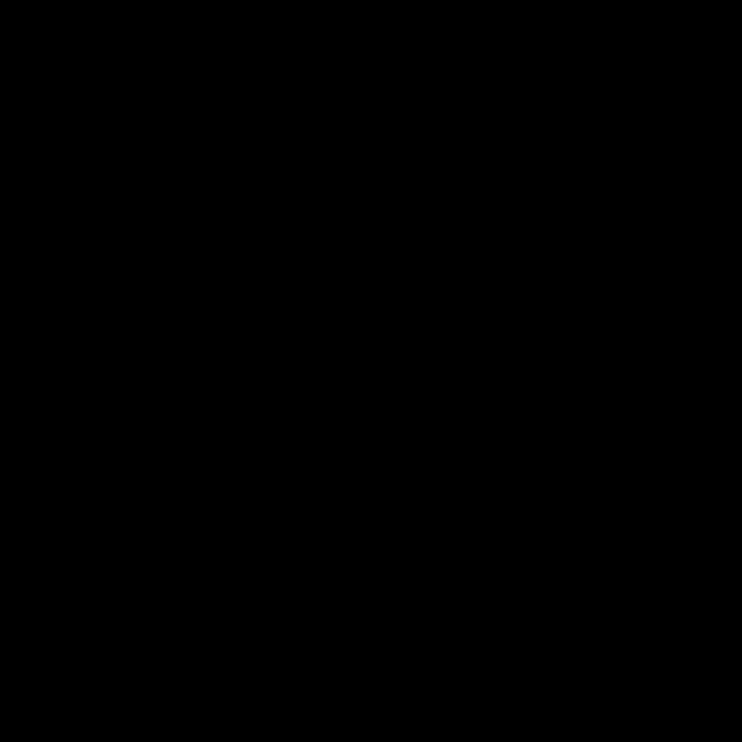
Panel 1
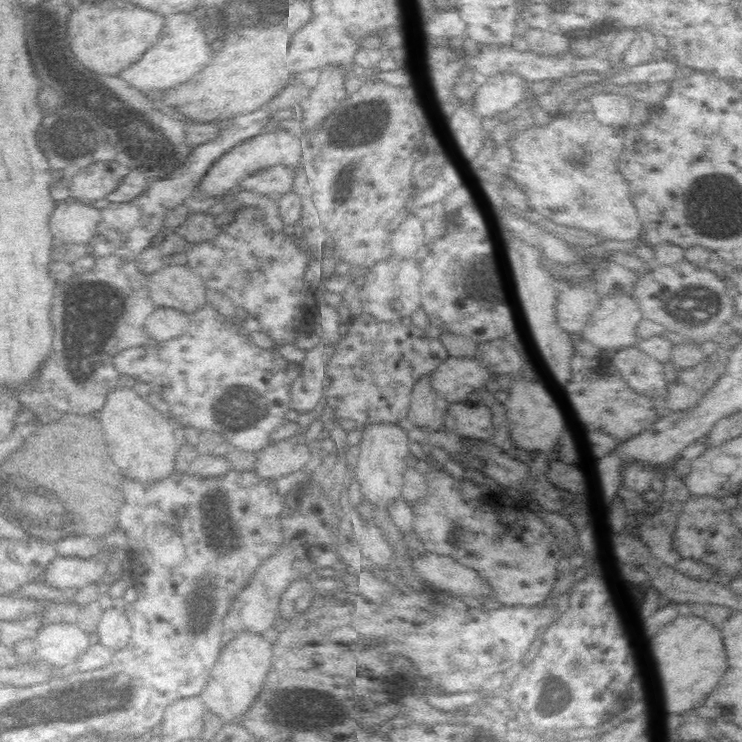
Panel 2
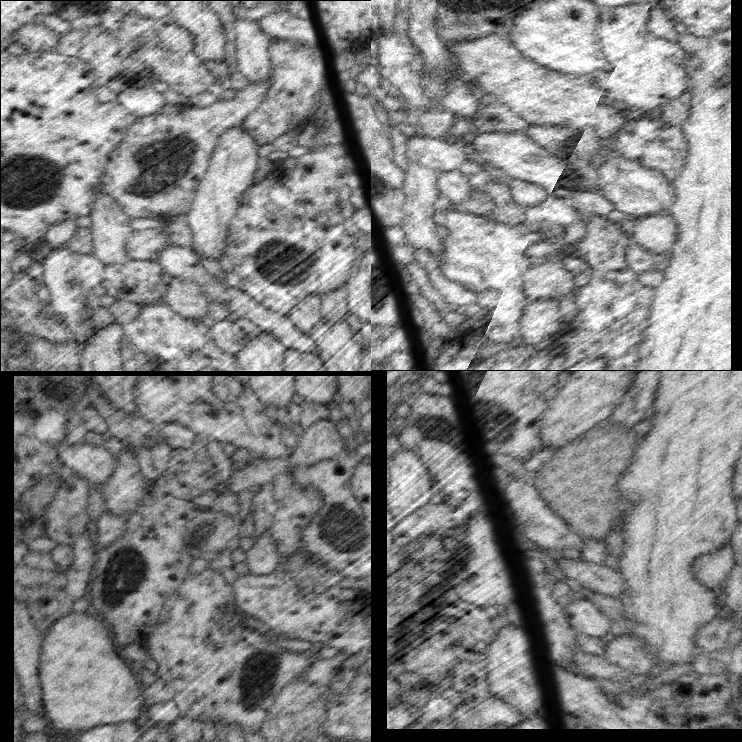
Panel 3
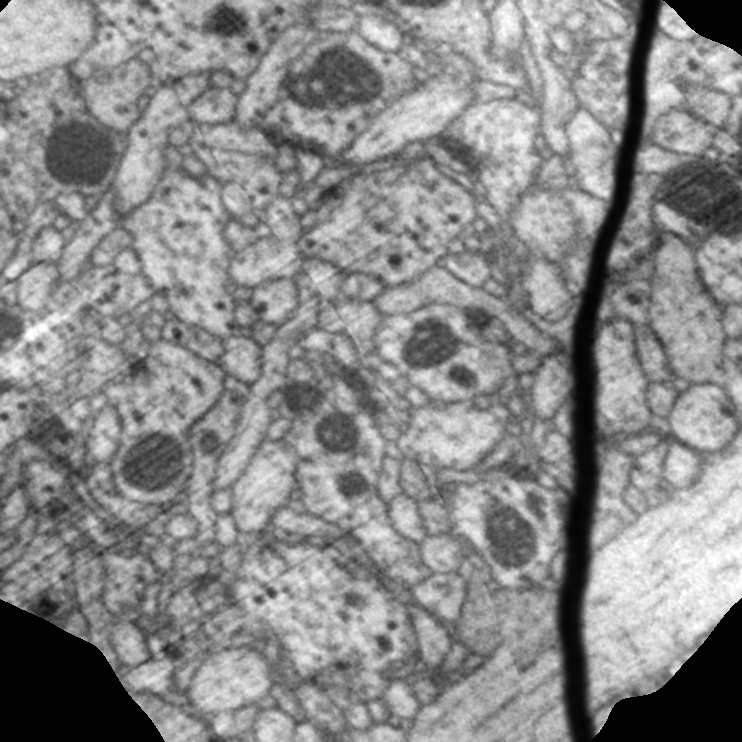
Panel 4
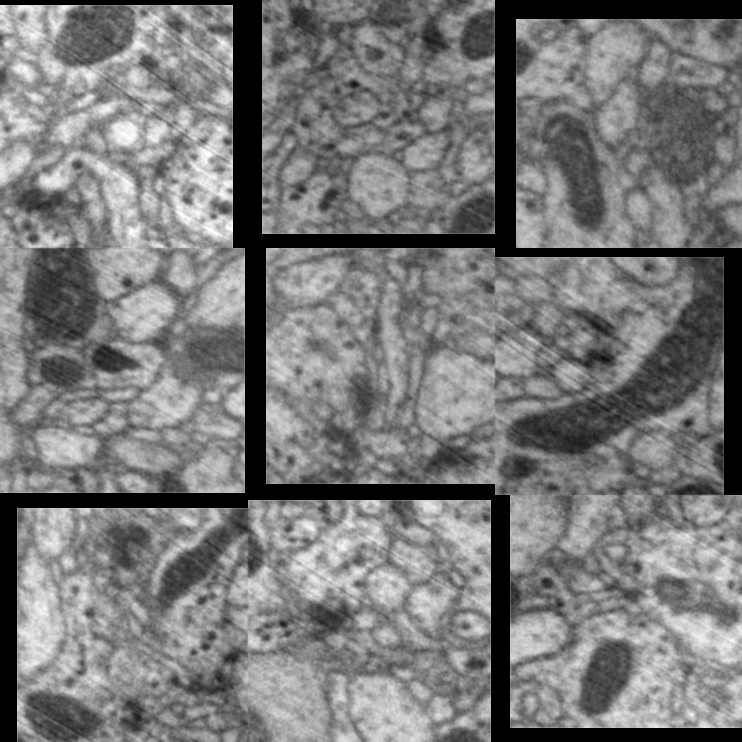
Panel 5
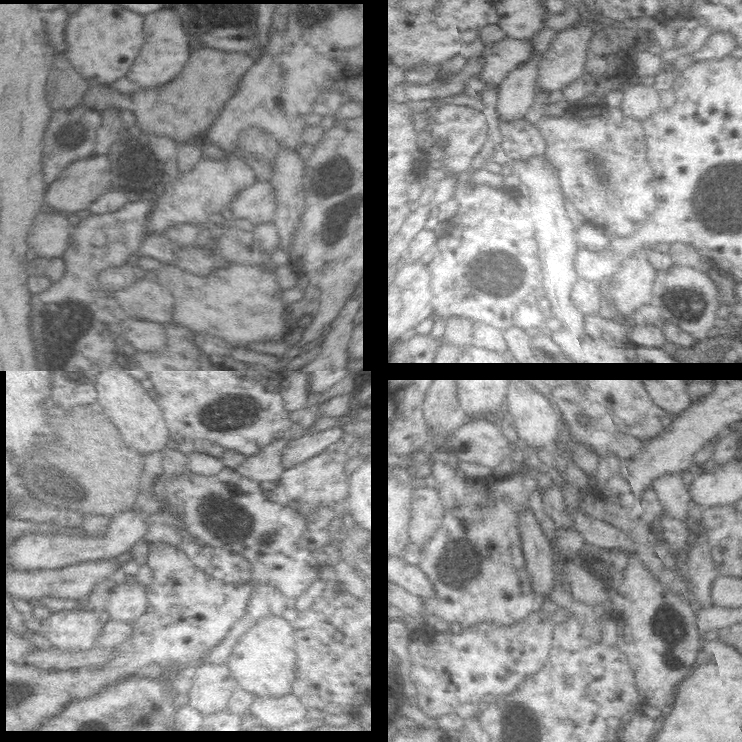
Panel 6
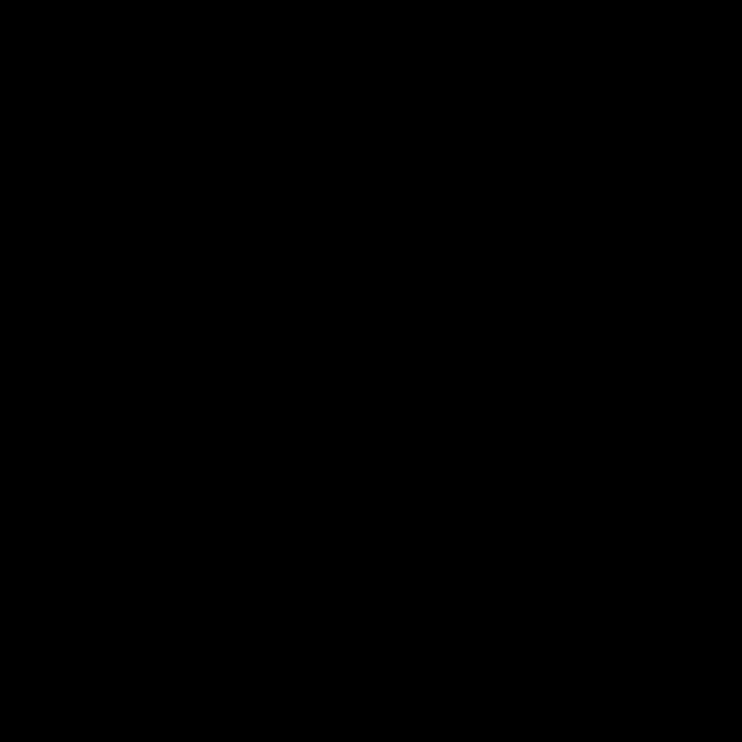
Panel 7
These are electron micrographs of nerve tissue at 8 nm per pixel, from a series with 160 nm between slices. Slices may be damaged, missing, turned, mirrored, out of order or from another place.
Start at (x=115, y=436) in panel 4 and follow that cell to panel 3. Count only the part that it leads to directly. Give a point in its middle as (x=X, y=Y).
(x=262, y=555)

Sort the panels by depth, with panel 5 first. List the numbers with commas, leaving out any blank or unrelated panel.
5, 2, 6, 3, 4

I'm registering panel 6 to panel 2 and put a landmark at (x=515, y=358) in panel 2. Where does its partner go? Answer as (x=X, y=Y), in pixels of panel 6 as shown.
(x=513, y=356)

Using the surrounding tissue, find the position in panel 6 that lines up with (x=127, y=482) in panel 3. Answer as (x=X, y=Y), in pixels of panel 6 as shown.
(x=672, y=508)

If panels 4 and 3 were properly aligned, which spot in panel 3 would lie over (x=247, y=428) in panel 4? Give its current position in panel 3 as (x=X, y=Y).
(x=365, y=494)

